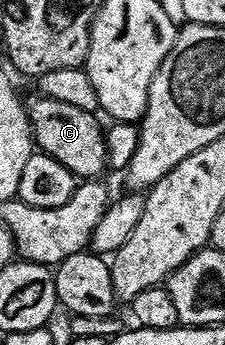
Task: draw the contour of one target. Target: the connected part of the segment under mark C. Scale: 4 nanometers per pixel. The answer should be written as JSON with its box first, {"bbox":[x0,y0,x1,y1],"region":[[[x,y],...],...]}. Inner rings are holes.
{"bbox":[30,97,108,179],"region":[[[44,97],[36,106],[31,106],[30,120],[35,144],[39,152],[58,159],[77,179],[103,178],[108,164],[108,142],[105,130],[100,130],[97,114],[78,111],[70,103]]]}

